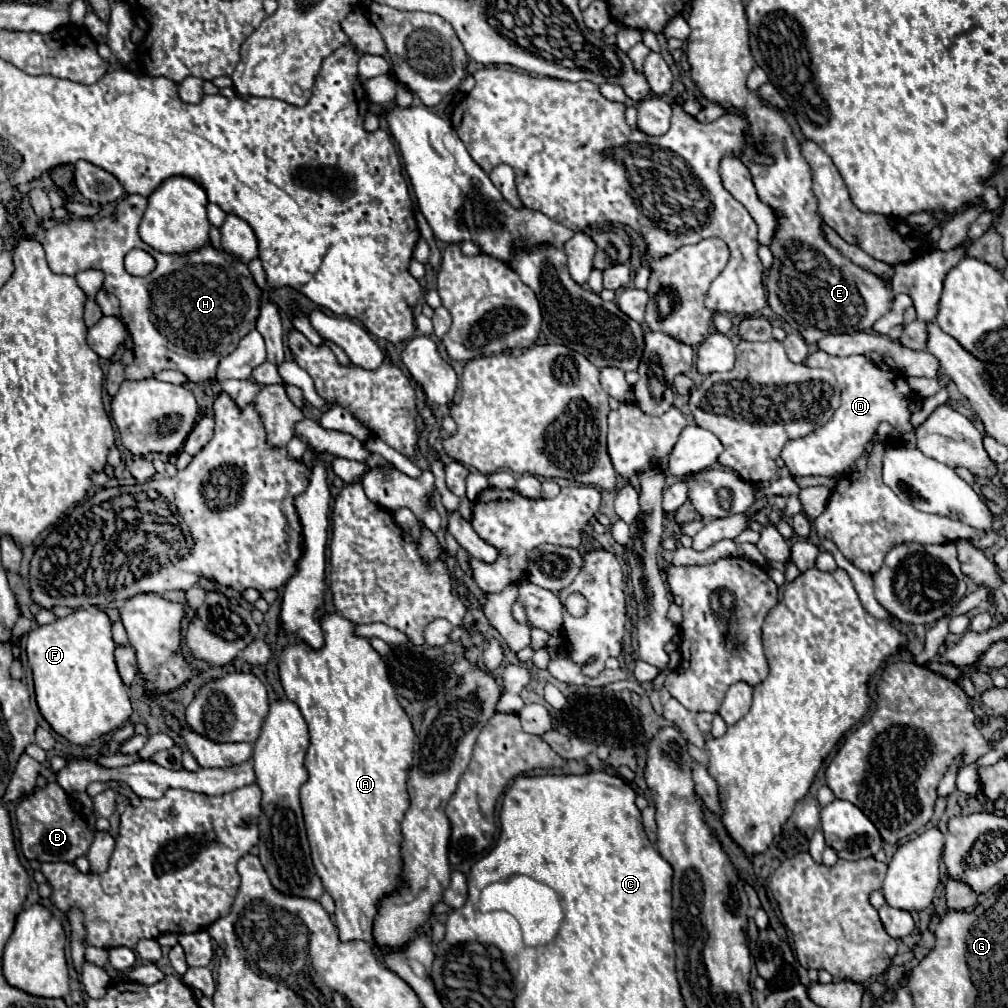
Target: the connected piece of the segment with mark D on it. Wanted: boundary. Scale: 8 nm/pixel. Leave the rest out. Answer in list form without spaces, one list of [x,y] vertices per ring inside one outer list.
[[[820,349],[808,355],[806,365],[830,369],[842,387],[842,395],[840,407],[824,427],[812,431],[808,437],[786,441],[780,457],[792,475],[840,475],[862,455],[864,445],[872,439],[882,421],[888,421],[900,433],[914,431],[914,425],[910,423],[912,413],[908,409],[912,401],[912,389],[904,371],[880,369],[864,355],[832,357]]]

